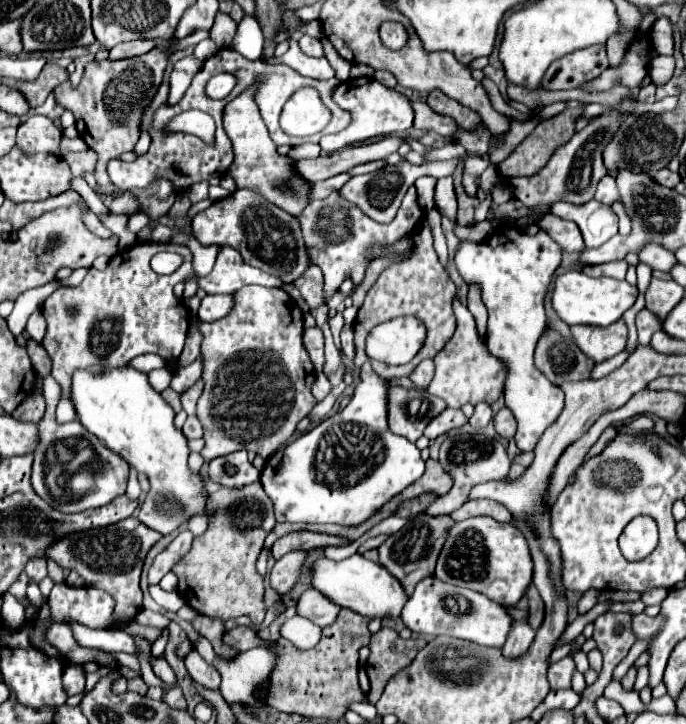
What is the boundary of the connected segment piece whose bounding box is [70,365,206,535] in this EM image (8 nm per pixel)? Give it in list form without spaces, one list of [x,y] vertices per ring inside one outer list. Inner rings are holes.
[[[130,365],[102,369],[98,375],[90,369],[76,369],[70,391],[70,399],[82,427],[134,465],[138,473],[146,473],[150,477],[150,491],[138,513],[138,519],[146,527],[168,535],[182,527],[190,515],[204,515],[206,491],[200,475],[188,469],[190,451],[186,437],[174,427],[172,407],[152,389],[146,373]]]

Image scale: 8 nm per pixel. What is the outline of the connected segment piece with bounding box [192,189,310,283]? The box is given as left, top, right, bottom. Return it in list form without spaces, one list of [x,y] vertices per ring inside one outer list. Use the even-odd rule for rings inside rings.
[[[238,189],[232,195],[214,201],[192,219],[192,231],[202,245],[232,245],[242,253],[246,263],[272,273],[284,283],[292,283],[310,267],[296,217],[280,211],[280,207],[264,201],[260,193],[250,189]]]

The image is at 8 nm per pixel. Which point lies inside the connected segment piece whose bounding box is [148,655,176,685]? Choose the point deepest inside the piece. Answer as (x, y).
(159, 666)

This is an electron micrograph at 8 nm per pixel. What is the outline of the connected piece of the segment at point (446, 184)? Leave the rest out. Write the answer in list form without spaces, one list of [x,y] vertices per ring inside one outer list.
[[[442,177],[436,183],[434,201],[436,207],[446,213],[450,219],[456,219],[456,195],[454,195],[454,185],[450,177]]]

